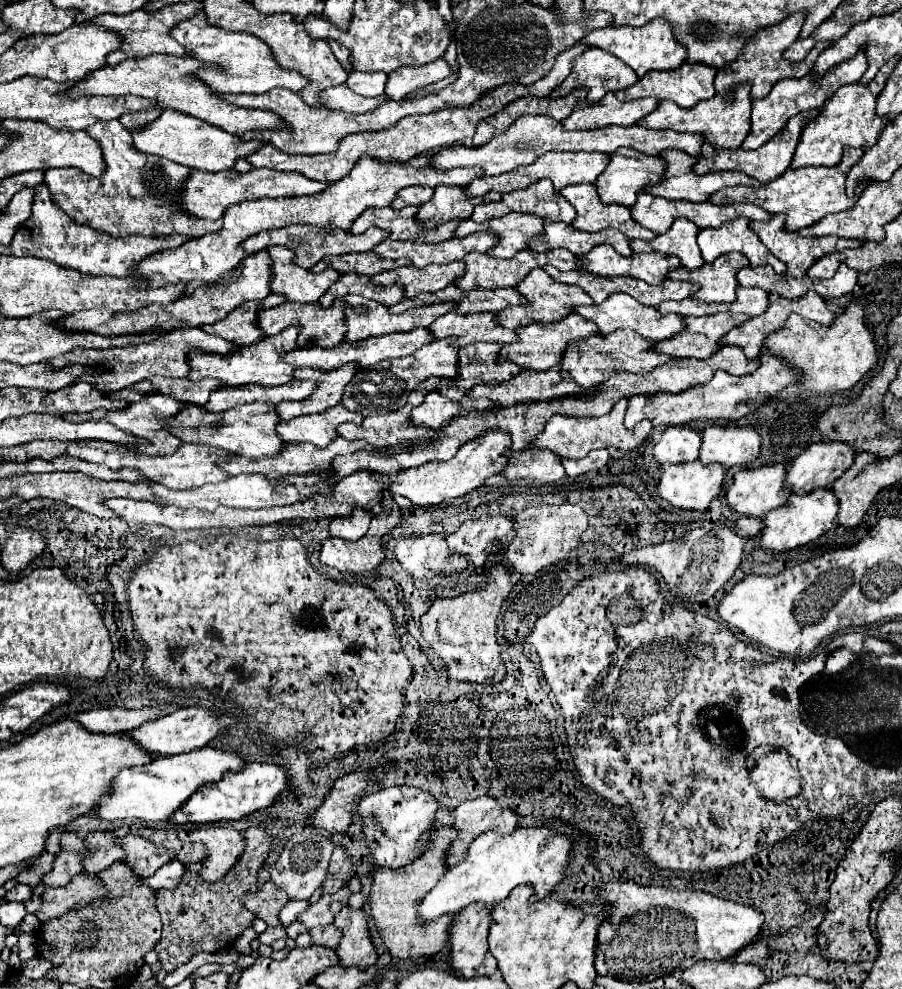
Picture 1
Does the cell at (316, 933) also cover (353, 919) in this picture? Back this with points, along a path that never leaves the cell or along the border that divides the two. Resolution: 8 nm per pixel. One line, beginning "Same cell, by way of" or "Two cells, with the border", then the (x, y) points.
Two cells, with the border (333, 924), (336, 926), (336, 929), (338, 929), (338, 931), (342, 932), (341, 941), (339, 942), (337, 949), (335, 950)

